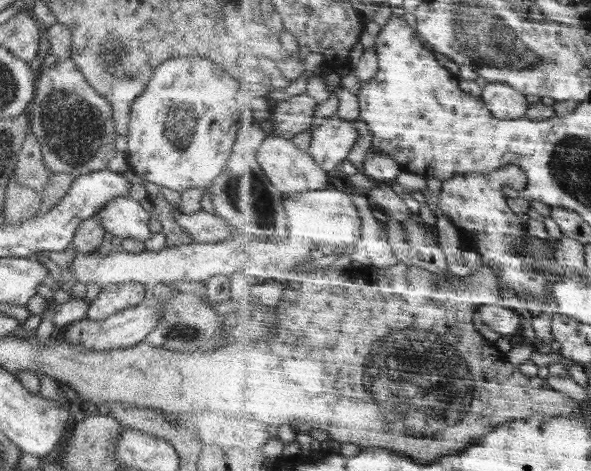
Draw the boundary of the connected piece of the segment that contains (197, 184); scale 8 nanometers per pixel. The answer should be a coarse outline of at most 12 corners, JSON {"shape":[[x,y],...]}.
{"shape":[[167,59],[131,105],[127,163],[208,188],[265,114],[251,72]]}

